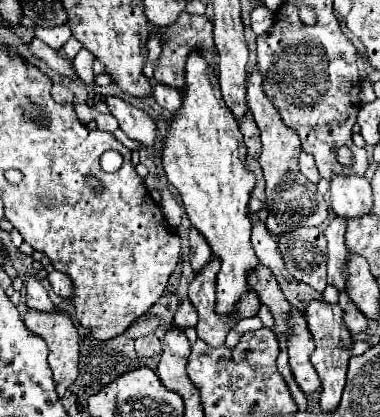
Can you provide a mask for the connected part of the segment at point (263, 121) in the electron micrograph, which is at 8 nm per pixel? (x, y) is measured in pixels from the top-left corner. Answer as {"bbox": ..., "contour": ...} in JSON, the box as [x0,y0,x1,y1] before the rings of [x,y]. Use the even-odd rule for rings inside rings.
{"bbox":[247,71,329,237],"contour":[[[253,71],[251,77],[247,79],[247,105],[261,131],[261,143],[263,143],[259,163],[267,181],[267,211],[269,211],[265,219],[267,231],[273,237],[281,237],[299,227],[323,225],[329,215],[327,203],[323,195],[317,191],[317,187],[313,183],[307,183],[305,175],[301,175],[301,171],[297,169],[297,157],[301,153],[299,137],[289,127],[285,127],[281,115],[277,113],[273,103],[265,97],[261,89],[261,75],[257,71]]]}

